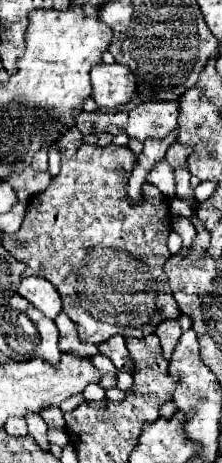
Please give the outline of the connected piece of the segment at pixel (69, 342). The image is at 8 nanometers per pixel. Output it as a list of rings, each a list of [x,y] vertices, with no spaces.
[[[63,312],[55,318],[55,324],[59,328],[59,350],[63,354],[73,354],[77,358],[89,358],[89,356],[93,356],[93,354],[99,352],[95,344],[83,344],[77,338],[75,326],[69,322],[69,318]]]

